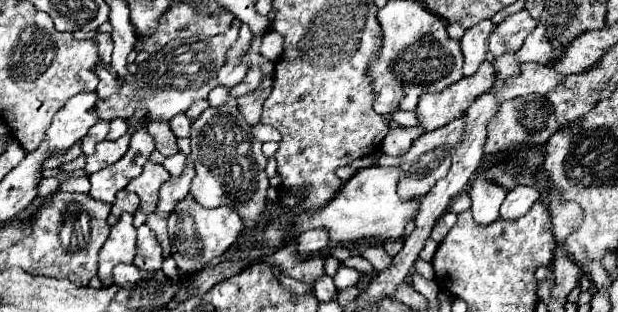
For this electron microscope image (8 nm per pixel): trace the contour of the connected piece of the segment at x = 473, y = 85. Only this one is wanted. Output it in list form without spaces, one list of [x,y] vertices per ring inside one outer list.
[[[483,61],[475,75],[463,77],[455,85],[435,95],[421,95],[417,105],[417,125],[427,133],[465,115],[467,107],[495,81],[493,63]]]

